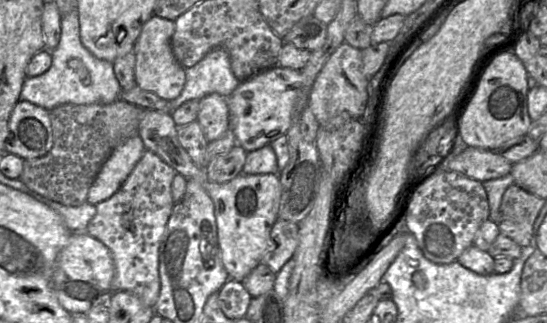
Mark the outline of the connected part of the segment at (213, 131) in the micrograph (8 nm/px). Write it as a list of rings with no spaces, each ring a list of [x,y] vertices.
[[[209,94],[199,100],[199,112],[196,120],[208,142],[221,138],[229,129],[229,109],[226,98]]]

